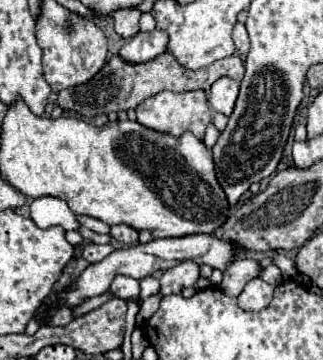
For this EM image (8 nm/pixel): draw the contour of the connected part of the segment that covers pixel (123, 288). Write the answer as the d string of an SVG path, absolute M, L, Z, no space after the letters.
M116 276L110 292L122 300L134 300L140 302L140 282L134 278L126 278L126 276Z

